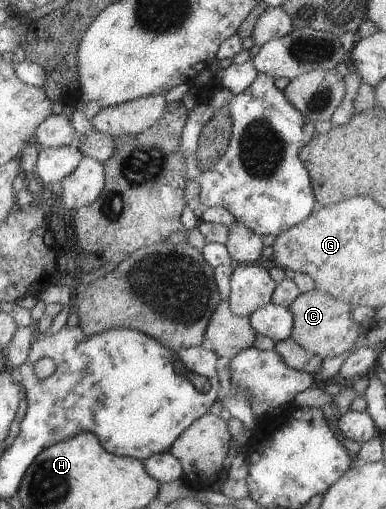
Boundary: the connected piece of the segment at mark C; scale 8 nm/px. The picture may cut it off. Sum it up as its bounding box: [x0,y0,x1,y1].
[288,289,361,360]

